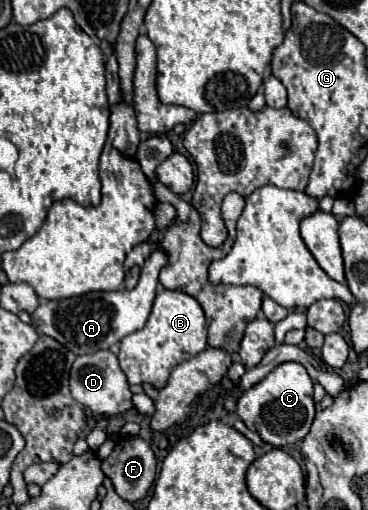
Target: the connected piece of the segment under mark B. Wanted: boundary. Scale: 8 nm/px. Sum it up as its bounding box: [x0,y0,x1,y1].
[118,289,206,387]

